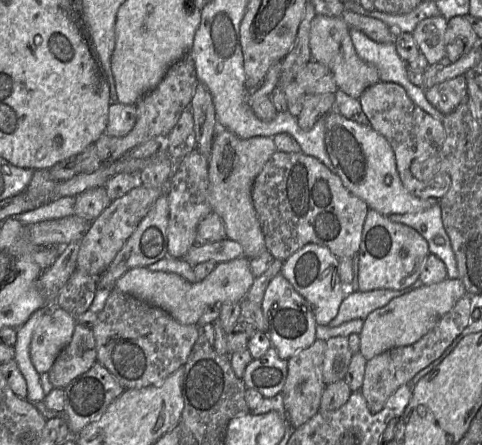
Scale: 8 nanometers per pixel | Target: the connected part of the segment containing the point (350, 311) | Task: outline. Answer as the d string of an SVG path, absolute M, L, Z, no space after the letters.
M375 289L367 292L351 291L340 304L337 315L328 326L336 327L353 319L364 320L372 311L388 304L403 293L403 290Z

